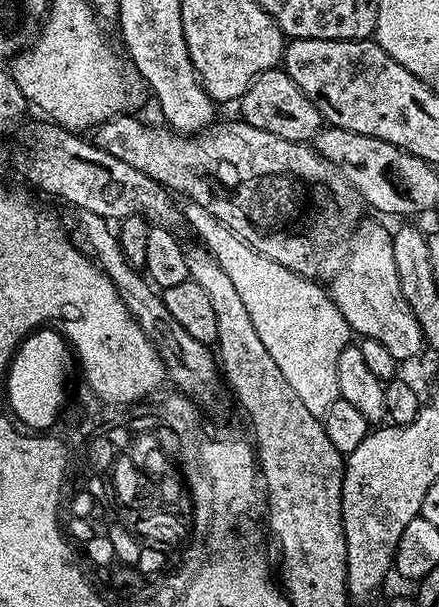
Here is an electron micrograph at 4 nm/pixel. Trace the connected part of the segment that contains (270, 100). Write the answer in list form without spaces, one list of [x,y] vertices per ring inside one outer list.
[[[281,67],[259,74],[241,96],[239,108],[240,116],[248,125],[259,127],[259,131],[271,131],[271,135],[279,135],[279,139],[309,143],[323,128],[323,118],[315,103],[311,103],[311,99],[307,99],[307,95],[295,87]]]

